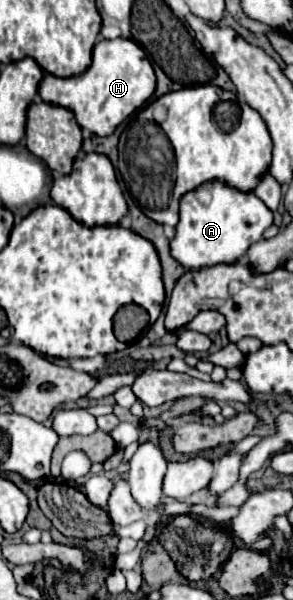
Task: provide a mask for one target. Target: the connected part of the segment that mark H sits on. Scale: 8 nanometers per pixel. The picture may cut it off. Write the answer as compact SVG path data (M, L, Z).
M125 37L97 41L93 47L93 63L89 65L89 69L85 73L75 75L75 77L65 77L65 79L45 73L39 83L39 95L43 101L47 101L51 105L61 105L61 107L73 111L77 117L77 123L95 135L113 133L113 129L121 121L125 121L125 117L129 117L129 113L133 113L135 109L139 109L141 105L147 103L147 99L153 95L153 91L155 91L155 71L149 63L145 51L135 41L125 39Z

